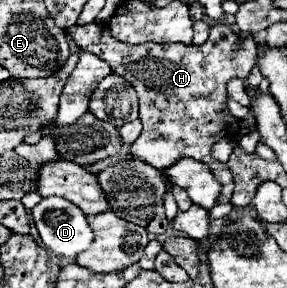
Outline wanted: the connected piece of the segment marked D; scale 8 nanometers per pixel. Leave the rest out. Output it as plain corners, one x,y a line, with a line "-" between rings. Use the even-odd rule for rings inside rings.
43,198
31,212
33,212
33,220
35,220
35,226
39,230
43,244
53,254
75,260
77,254
81,254
83,250
87,250
93,244
93,230
87,224
85,214
73,202
69,202
65,198

